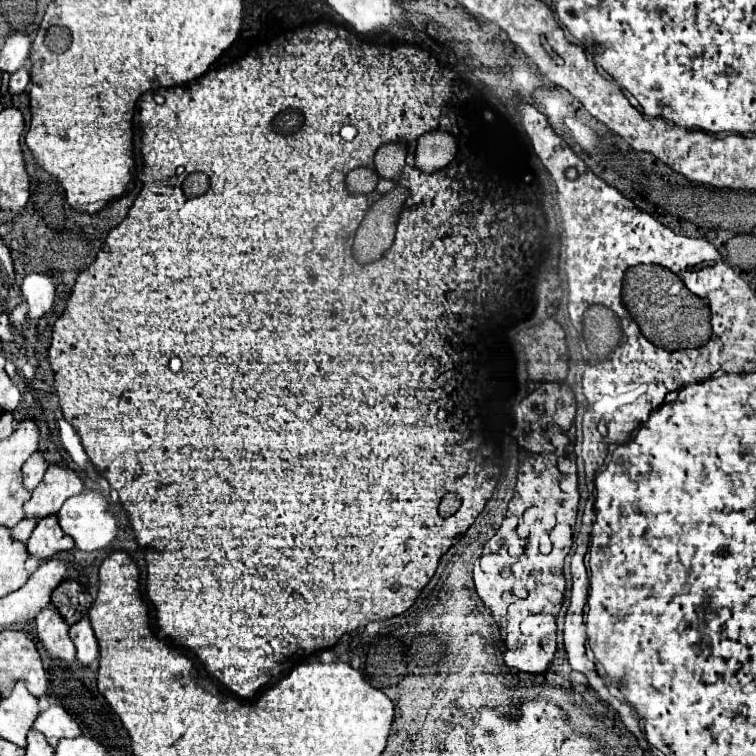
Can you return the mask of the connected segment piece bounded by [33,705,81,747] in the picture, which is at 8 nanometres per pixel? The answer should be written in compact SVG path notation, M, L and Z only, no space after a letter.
M49 705L45 711L41 711L39 717L35 719L33 729L41 731L51 747L57 747L57 743L63 737L79 737L81 735L81 727L61 705Z

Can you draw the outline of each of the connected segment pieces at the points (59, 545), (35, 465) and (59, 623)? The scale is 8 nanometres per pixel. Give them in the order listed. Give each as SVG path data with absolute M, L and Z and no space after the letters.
M49 515L37 523L27 541L27 549L31 555L39 559L49 559L61 551L69 551L73 547L73 539L65 535L59 527L57 515Z
M35 453L29 461L25 461L22 467L23 485L25 485L25 489L27 491L33 491L41 483L45 471L47 471L47 461L43 459L41 453Z
M53 605L45 607L45 611L41 611L37 615L35 623L37 623L39 641L49 651L49 655L55 659L61 659L65 663L73 663L75 661L75 645L69 637L69 625L57 613L57 609Z

